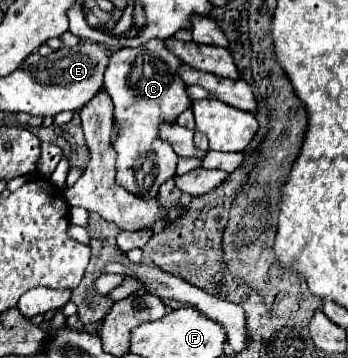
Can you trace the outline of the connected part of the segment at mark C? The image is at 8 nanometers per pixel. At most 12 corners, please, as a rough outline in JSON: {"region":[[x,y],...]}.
{"region":[[163,40],[111,54],[117,182],[141,198],[175,176],[159,138],[193,104]]}

